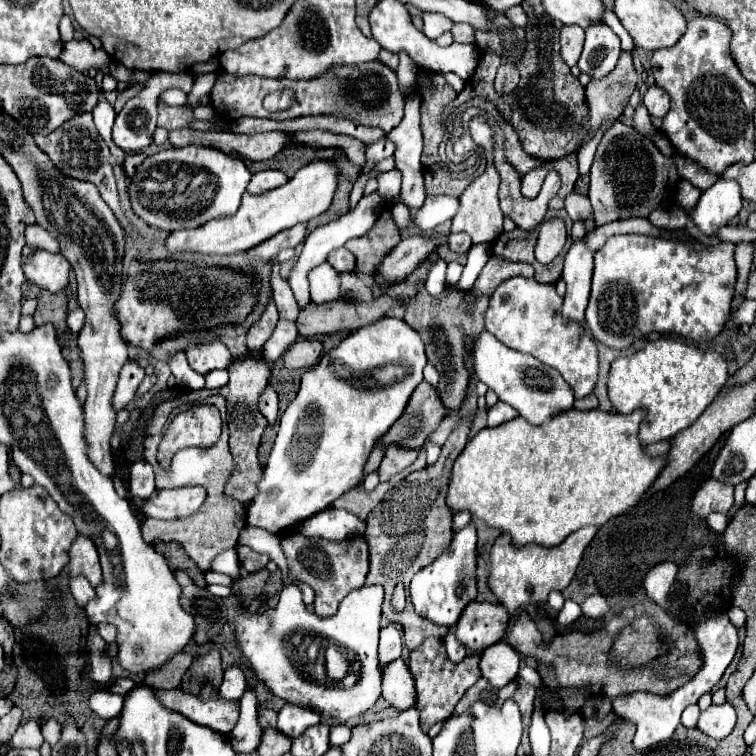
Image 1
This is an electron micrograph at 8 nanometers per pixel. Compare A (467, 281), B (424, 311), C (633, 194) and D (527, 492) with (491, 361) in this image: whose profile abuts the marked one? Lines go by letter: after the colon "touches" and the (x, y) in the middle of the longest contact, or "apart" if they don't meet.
A: apart
B: touches (469, 348)
C: apart
D: touches (546, 421)

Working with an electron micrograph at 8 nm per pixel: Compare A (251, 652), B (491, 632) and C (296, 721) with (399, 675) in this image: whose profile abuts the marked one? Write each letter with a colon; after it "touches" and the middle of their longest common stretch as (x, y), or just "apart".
A: touches (381, 683)
B: apart
C: apart

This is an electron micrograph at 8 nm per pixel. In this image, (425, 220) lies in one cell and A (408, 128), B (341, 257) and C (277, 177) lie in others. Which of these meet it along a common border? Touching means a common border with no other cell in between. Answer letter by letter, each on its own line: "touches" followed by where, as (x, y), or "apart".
A: touches (423, 203)
B: apart
C: apart

